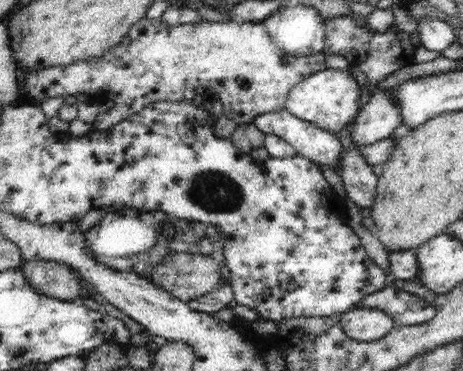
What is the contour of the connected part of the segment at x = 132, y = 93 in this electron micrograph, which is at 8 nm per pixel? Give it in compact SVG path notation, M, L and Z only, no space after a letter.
M141 18L137 23L134 23L131 26L131 29L128 31L127 35L115 46L109 48L103 55L97 56L93 59L77 60L76 62L70 63L66 66L49 66L44 68L37 68L32 72L27 72L24 76L20 74L21 86L23 93L31 95L34 100L42 101L43 99L59 97L59 95L77 95L77 93L87 93L91 100L98 102L108 102L115 101L117 105L123 105L125 103L125 115L113 115L113 123L111 125L117 125L125 119L133 117L135 113L139 113L147 104L157 103L157 101L185 101L186 103L191 103L195 95L202 95L210 99L219 99L224 108L224 117L235 121L239 124L253 124L253 121L259 116L264 114L269 114L275 111L279 111L285 108L285 104L288 99L289 92L293 87L298 83L301 83L304 79L307 79L309 75L317 73L327 69L327 64L325 64L325 57L327 54L323 51L319 53L313 53L313 55L299 55L295 57L294 55L287 55L282 49L279 49L275 43L273 43L272 37L269 35L267 26L264 21L259 22L219 22L219 21L201 21L201 23L185 23L176 26L167 26L161 24L159 18L149 19Z

